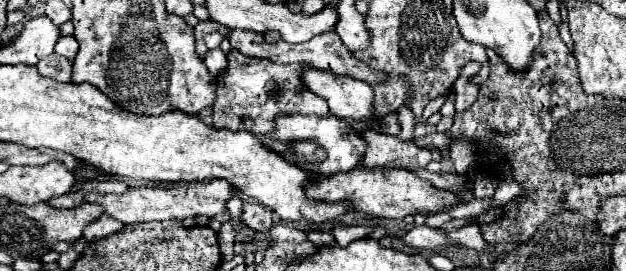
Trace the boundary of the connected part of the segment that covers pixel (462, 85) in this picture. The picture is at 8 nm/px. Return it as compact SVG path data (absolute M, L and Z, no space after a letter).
M457 81L455 83L455 113L463 113L465 109L469 109L479 93L479 85L469 83L469 81Z

